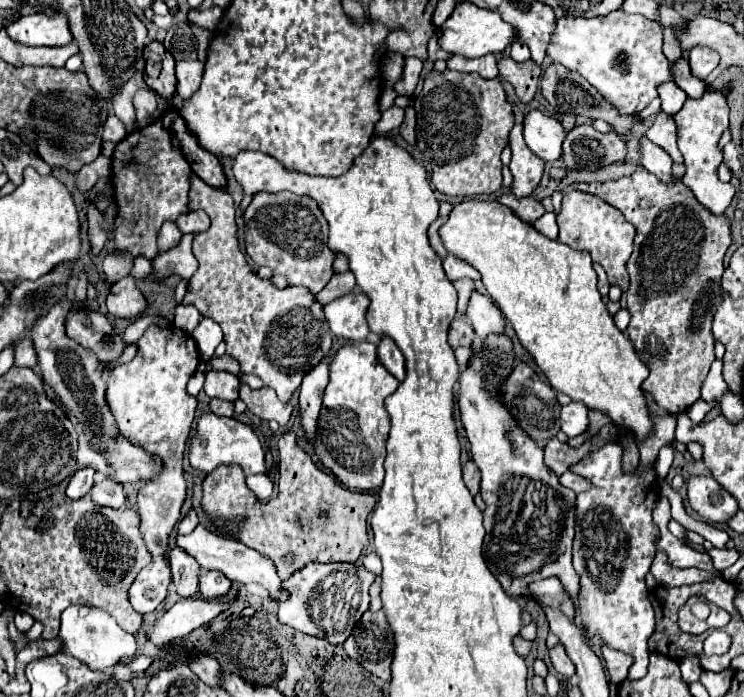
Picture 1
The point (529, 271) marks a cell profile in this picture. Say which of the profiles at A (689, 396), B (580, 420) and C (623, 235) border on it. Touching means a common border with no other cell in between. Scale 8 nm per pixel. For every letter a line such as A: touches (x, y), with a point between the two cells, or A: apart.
A: touches (644, 364)
B: touches (581, 402)
C: touches (577, 250)

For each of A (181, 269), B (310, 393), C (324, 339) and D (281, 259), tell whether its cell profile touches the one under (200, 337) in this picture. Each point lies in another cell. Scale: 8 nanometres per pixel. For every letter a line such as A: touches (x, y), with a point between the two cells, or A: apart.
A: apart
B: apart
C: touches (218, 324)
D: apart

